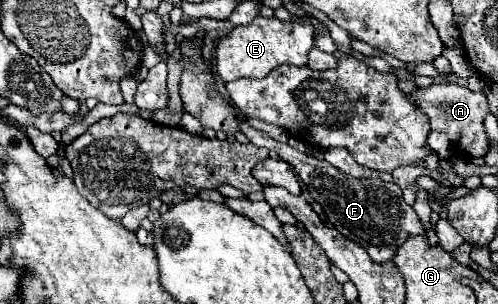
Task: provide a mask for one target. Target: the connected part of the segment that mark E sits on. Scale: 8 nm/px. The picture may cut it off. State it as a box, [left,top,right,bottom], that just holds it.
[216,16,314,82]

